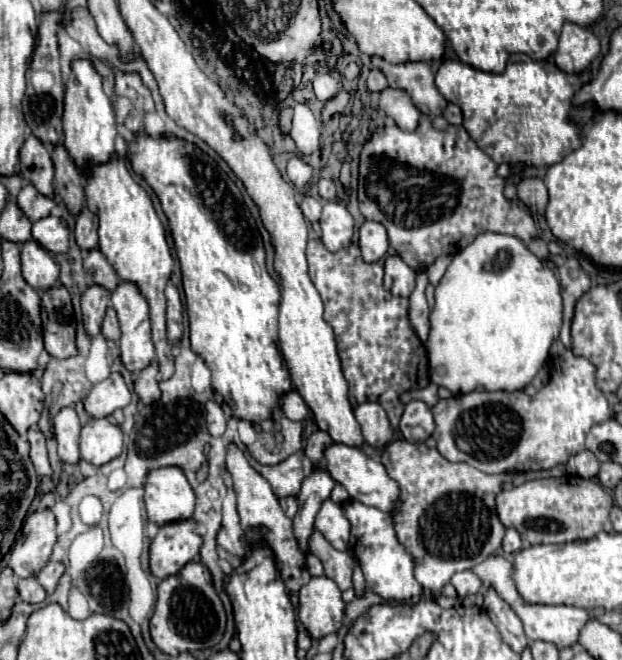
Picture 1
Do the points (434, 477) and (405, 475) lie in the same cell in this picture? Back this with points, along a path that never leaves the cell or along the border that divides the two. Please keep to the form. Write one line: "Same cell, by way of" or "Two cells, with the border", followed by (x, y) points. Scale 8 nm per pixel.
Same cell, by way of (413, 473)

